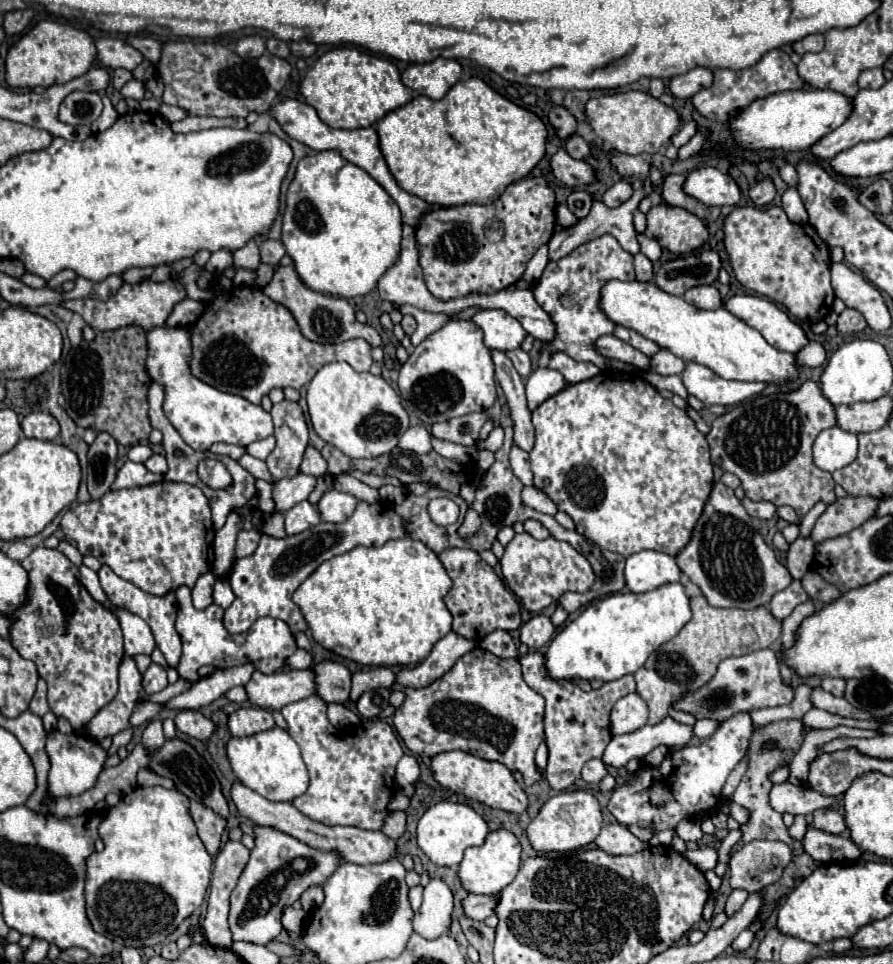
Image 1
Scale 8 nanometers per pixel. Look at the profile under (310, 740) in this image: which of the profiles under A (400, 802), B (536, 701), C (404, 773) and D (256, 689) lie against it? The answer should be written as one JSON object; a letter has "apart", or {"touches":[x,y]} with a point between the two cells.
{"A":{"touches":[389,801]},"B":{"touches":[396,734]},"C":{"touches":[395,772]},"D":{"touches":[296,701]}}

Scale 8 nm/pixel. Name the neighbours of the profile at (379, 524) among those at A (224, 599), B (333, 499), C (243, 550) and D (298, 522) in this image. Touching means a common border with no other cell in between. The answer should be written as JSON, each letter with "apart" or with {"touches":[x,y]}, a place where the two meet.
{"A":{"touches":[231,591]},"B":{"touches":[341,521]},"C":{"touches":[255,548]},"D":{"touches":[304,529]}}

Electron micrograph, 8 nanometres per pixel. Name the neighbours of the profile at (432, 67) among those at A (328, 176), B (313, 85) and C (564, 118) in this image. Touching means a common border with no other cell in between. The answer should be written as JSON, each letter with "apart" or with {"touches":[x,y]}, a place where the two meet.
{"A":"apart","B":{"touches":[406,85]},"C":"apart"}

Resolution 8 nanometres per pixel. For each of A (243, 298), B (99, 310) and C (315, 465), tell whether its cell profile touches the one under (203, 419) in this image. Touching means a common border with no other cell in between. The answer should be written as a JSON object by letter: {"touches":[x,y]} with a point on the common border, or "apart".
{"A":{"touches":[208,383]},"B":{"touches":[154,327]},"C":"apart"}

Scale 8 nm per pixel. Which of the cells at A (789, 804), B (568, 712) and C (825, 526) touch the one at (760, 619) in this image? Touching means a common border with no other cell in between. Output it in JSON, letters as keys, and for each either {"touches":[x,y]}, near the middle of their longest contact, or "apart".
{"A":"apart","B":{"touches":[635,682]},"C":"apart"}

